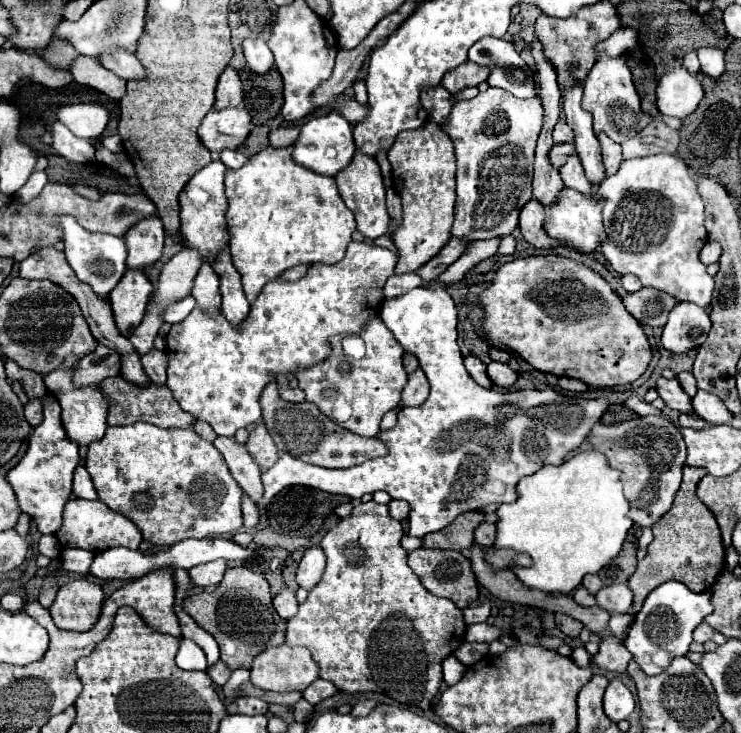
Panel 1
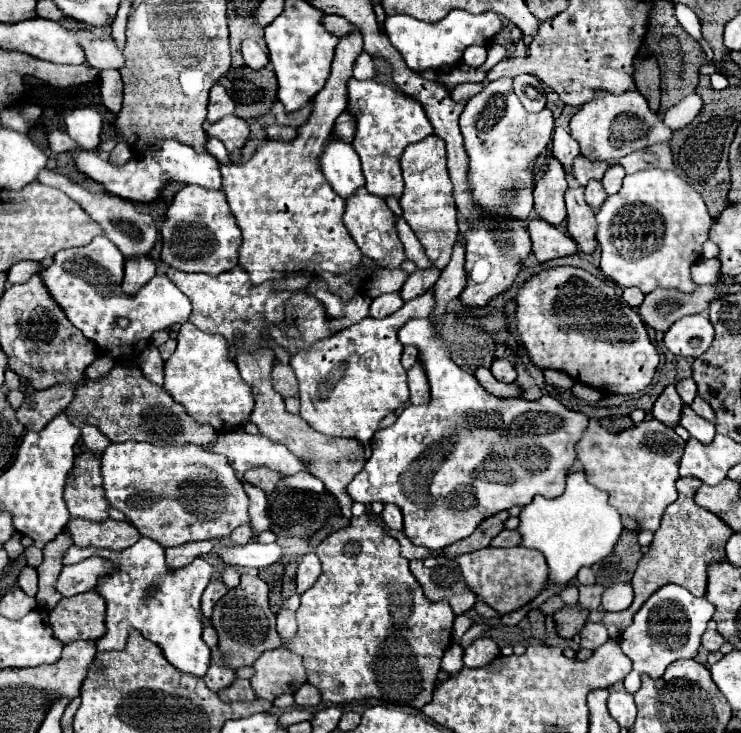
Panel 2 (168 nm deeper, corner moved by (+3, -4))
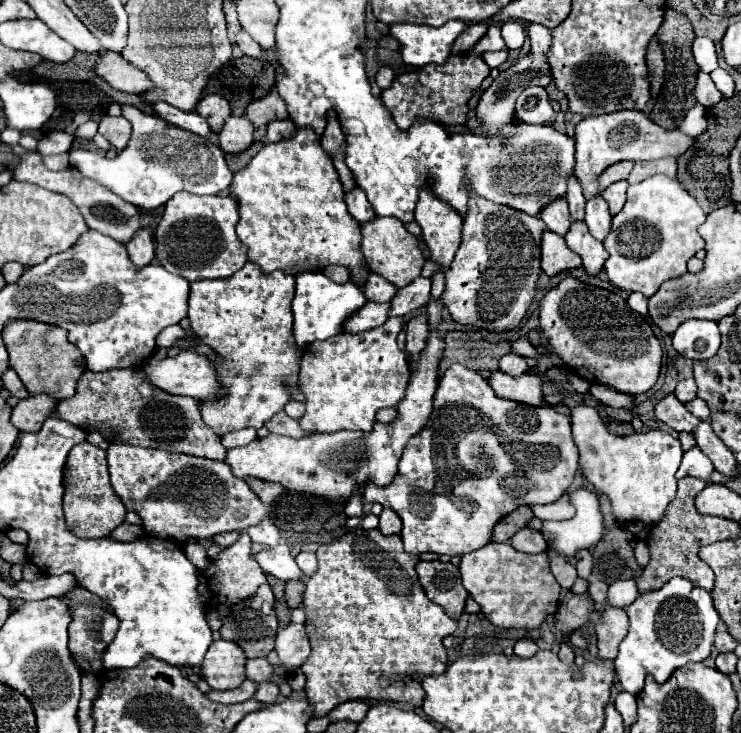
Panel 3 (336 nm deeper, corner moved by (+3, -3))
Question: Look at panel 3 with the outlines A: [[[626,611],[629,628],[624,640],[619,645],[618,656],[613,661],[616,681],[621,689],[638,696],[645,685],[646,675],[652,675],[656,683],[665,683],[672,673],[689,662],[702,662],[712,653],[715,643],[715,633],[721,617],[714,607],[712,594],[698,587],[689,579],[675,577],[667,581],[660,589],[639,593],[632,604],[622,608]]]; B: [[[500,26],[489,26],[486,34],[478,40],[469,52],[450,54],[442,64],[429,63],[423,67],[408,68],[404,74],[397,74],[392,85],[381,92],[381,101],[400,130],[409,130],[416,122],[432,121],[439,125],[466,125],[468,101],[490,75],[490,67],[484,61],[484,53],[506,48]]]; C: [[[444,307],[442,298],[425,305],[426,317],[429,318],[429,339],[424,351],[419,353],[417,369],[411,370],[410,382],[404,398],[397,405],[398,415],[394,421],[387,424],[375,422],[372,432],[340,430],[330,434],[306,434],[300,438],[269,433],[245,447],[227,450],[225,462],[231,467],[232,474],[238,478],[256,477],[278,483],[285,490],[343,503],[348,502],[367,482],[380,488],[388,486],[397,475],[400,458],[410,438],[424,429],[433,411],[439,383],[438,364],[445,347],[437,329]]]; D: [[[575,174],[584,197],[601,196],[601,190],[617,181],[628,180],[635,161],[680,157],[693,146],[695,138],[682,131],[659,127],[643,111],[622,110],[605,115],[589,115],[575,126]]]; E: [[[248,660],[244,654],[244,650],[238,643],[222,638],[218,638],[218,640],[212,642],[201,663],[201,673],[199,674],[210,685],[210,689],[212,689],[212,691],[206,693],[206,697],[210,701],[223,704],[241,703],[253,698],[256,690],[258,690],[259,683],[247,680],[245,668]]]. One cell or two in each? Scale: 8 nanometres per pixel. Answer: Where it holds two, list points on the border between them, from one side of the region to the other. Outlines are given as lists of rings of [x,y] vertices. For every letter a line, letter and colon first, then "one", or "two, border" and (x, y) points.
A: one
B: one
C: one
D: two, border (633, 162), (624, 159), (608, 166), (597, 179), (598, 186), (601, 189)
E: two, border (246, 680), (228, 690), (212, 690)

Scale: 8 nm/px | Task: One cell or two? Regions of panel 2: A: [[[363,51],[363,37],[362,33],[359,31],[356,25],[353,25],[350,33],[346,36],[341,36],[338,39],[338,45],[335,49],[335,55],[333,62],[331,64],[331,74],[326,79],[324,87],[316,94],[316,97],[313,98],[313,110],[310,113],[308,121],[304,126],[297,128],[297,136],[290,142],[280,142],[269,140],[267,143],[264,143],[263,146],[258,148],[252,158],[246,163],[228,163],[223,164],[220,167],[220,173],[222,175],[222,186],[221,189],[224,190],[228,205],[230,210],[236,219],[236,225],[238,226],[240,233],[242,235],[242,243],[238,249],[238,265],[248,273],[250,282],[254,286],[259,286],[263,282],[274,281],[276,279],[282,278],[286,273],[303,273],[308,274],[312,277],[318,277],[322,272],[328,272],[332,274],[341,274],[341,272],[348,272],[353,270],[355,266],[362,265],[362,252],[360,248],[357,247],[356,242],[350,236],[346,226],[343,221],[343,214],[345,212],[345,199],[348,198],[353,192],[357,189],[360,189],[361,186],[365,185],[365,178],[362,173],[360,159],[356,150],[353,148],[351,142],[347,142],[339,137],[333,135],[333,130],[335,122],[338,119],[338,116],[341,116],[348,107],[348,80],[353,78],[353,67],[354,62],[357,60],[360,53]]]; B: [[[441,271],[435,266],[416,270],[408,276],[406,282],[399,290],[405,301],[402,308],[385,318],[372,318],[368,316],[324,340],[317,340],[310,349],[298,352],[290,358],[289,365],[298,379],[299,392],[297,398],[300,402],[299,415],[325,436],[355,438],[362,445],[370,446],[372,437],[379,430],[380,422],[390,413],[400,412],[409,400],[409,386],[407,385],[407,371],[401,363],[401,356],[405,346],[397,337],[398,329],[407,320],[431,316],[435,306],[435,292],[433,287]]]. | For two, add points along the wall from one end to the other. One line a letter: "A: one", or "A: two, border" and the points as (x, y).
A: two, border (332, 135), (324, 141), (317, 160), (324, 178), (344, 199)
B: two, border (432, 289), (428, 288), (405, 301)

